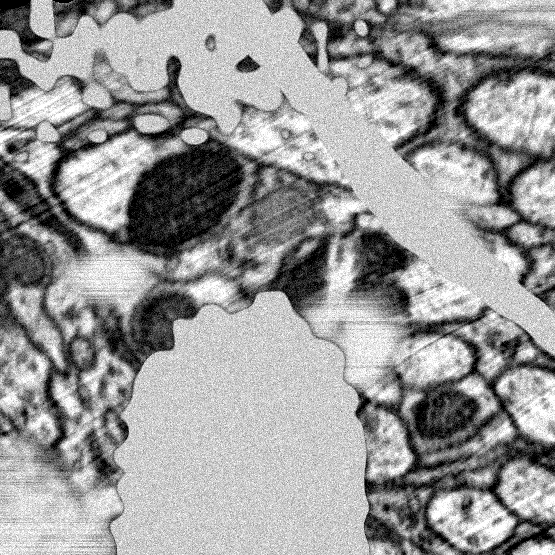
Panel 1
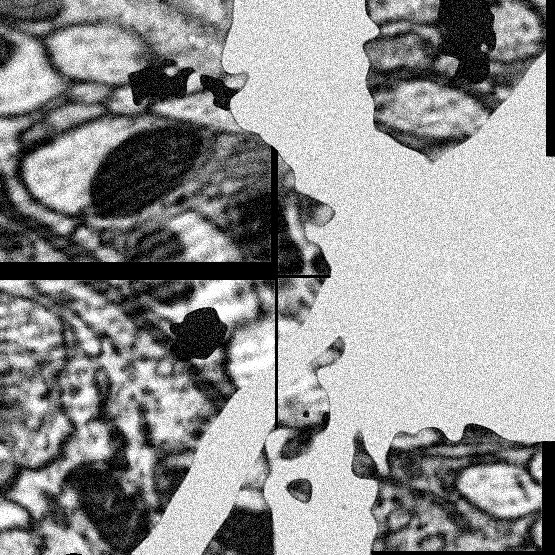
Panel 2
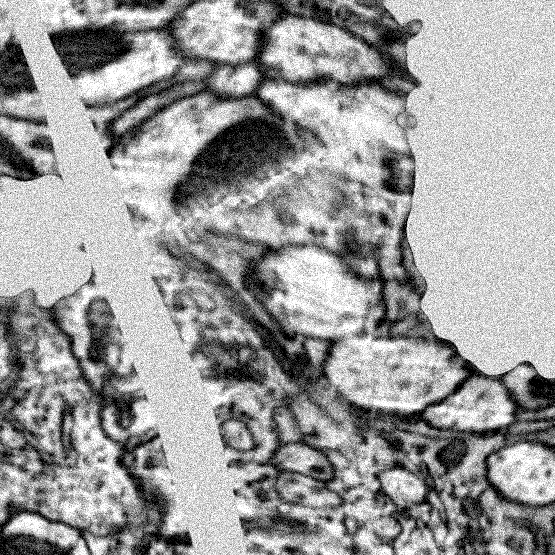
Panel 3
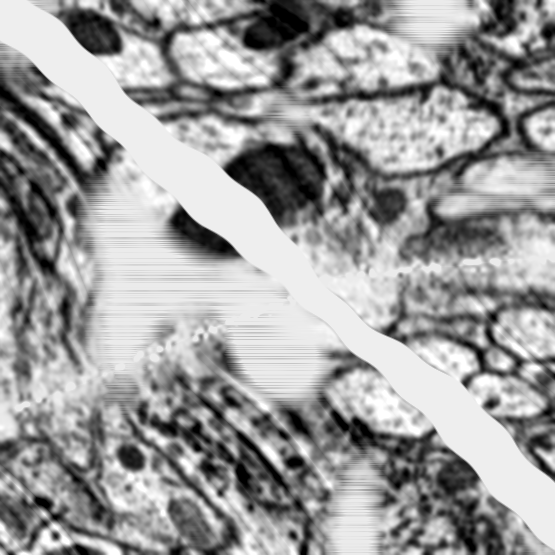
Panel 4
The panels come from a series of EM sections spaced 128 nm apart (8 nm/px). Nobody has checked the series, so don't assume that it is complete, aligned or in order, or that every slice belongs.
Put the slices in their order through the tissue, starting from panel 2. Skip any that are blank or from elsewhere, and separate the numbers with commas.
2, 1, 3, 4

